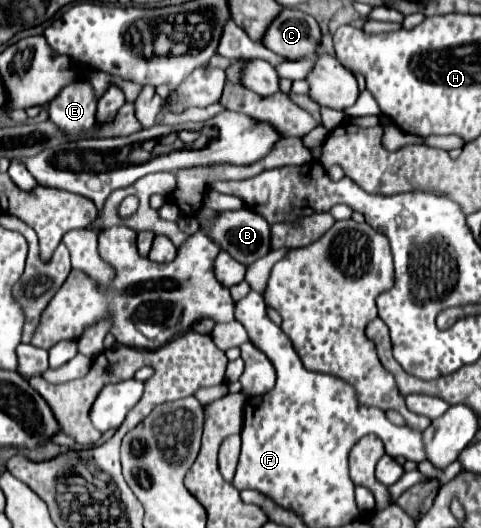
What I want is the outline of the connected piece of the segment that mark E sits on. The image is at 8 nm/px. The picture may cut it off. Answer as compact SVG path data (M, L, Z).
M75 82L49 102L49 120L69 138L87 134L95 126L95 96L87 82Z

